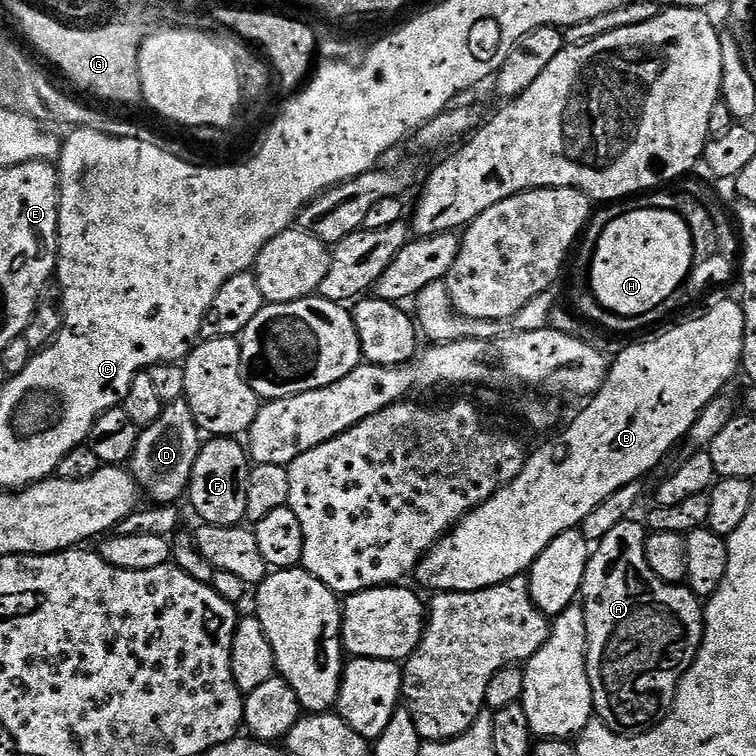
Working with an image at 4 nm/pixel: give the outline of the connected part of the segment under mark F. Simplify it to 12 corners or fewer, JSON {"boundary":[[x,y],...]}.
{"boundary":[[236,438],[200,445],[186,500],[204,524],[245,523],[250,457]]}

